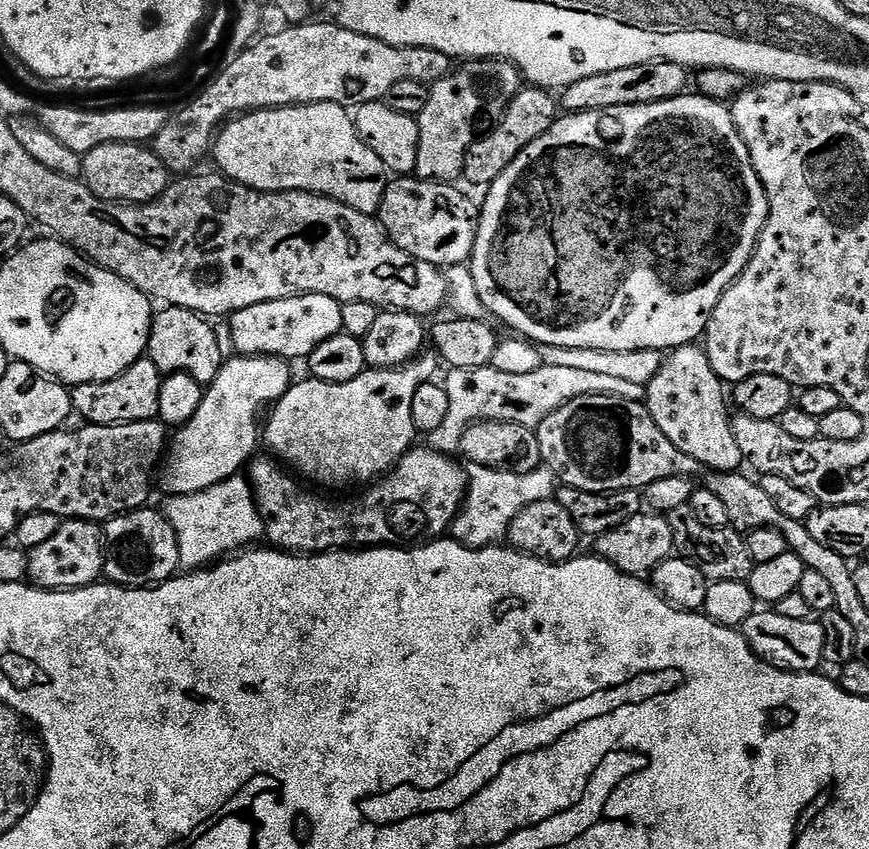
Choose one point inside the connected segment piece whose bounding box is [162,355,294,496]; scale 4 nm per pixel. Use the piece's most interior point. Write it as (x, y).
(221, 438)

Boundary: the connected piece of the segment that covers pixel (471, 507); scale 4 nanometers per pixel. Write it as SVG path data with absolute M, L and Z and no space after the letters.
M543 466L535 468L530 474L514 474L513 472L499 472L493 468L469 467L466 472L464 502L460 505L460 512L452 523L451 539L467 548L490 548L499 545L507 537L510 522L514 522L514 518L518 518L518 514L522 514L522 510L526 510L526 506L531 506L534 502L553 499L557 487L556 475Z

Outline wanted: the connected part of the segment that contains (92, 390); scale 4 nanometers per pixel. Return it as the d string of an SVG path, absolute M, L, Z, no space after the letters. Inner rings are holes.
M142 358L138 362L134 362L134 366L127 368L122 374L118 374L118 378L110 378L106 382L98 382L97 384L75 385L71 389L73 413L77 417L81 416L84 419L81 421L88 424L101 424L102 426L155 420L160 415L160 411L158 410L158 394L160 393L161 379L162 374L158 370L158 366L154 366L152 360Z

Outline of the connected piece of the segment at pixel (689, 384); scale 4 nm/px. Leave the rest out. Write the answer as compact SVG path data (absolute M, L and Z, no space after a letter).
M684 344L680 348L671 349L661 359L660 368L654 374L654 378L646 385L646 403L650 418L654 418L658 430L662 430L662 434L666 434L666 438L670 438L670 442L674 442L678 450L682 450L682 454L690 454L694 462L702 462L705 469L713 472L734 472L741 467L739 464L745 463L742 450L738 446L738 438L732 429L726 385L718 378L718 374L714 374L714 366L710 366L708 353L703 347Z

